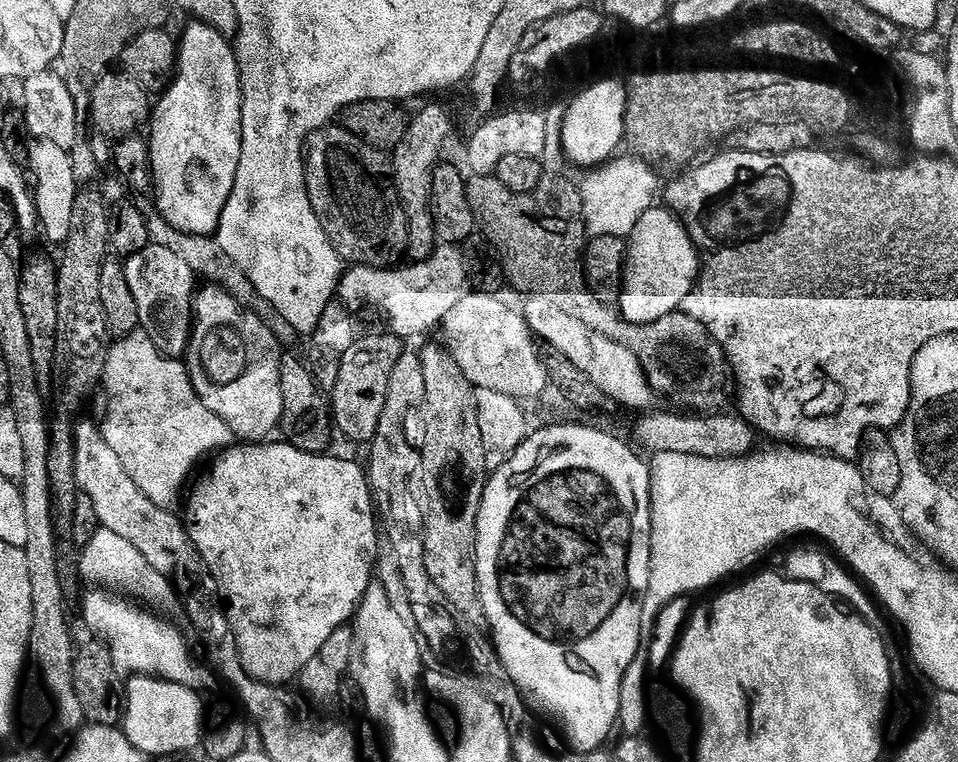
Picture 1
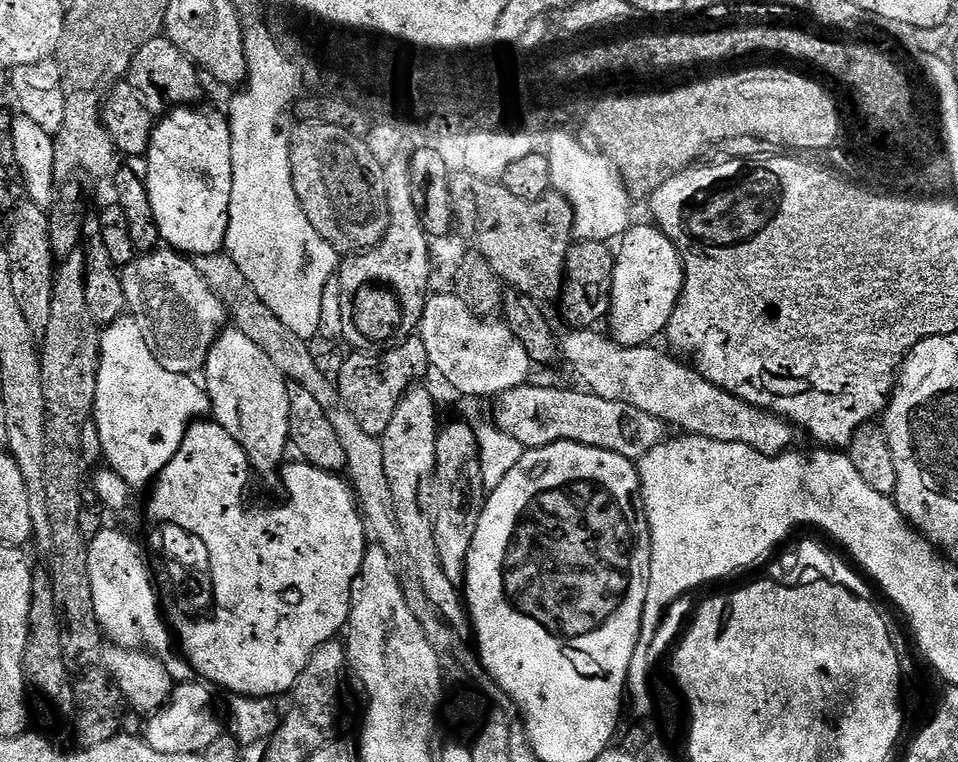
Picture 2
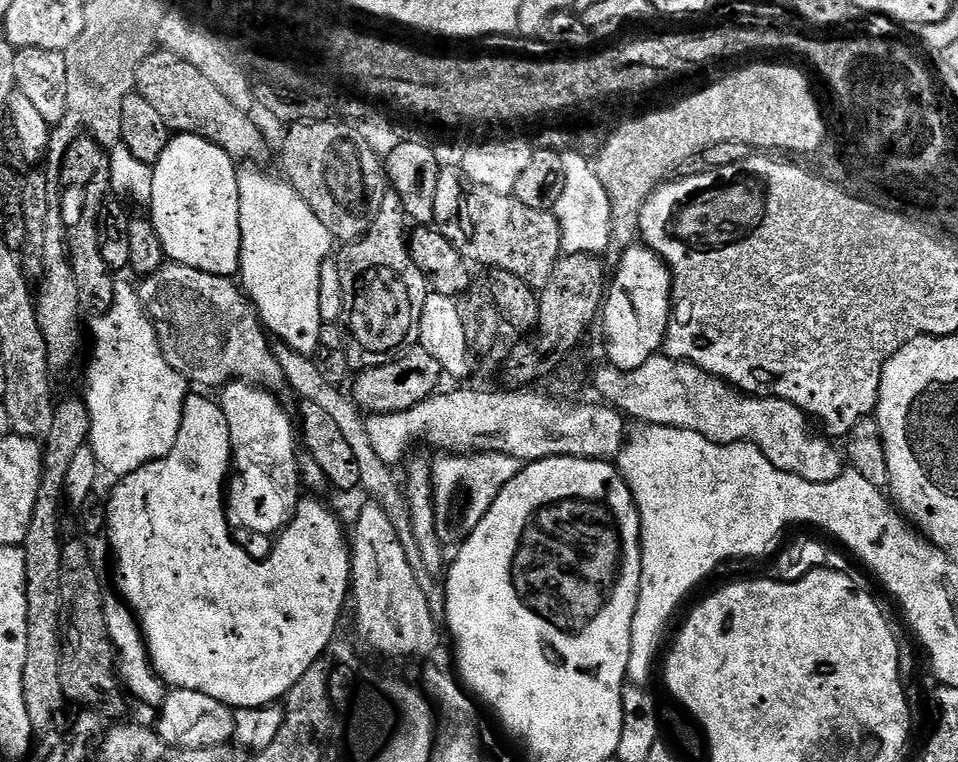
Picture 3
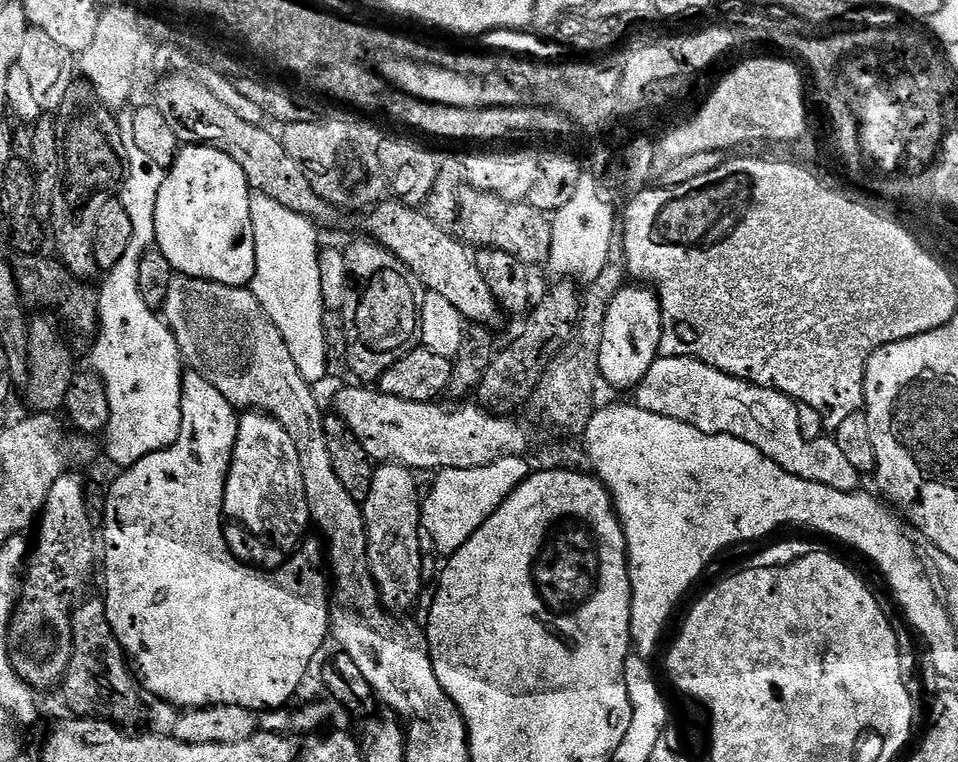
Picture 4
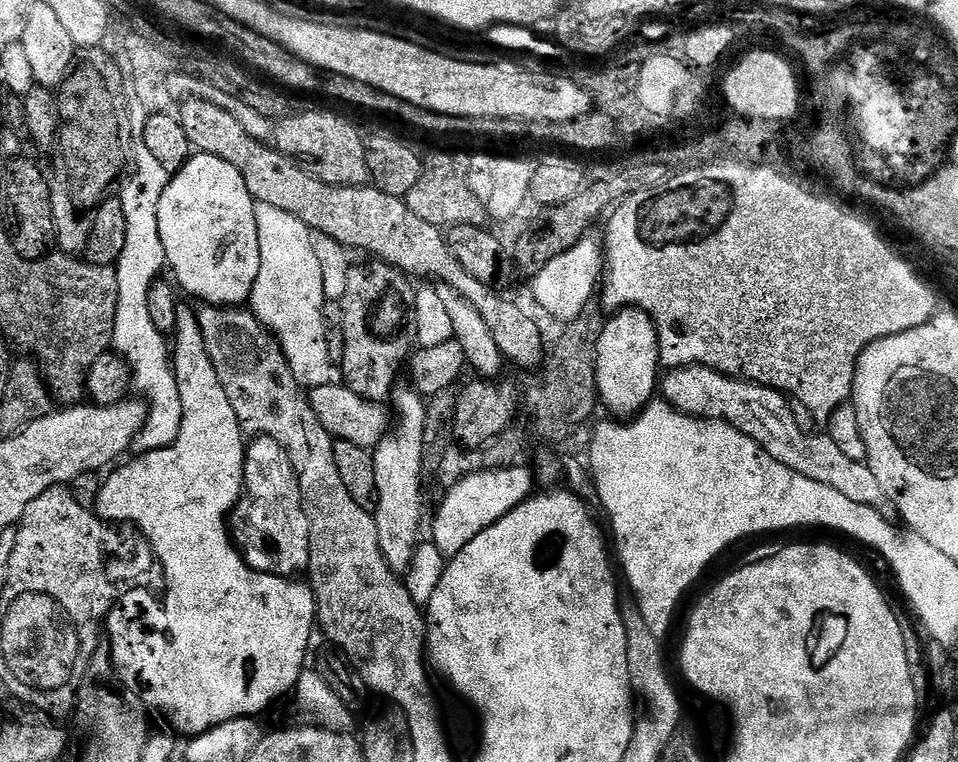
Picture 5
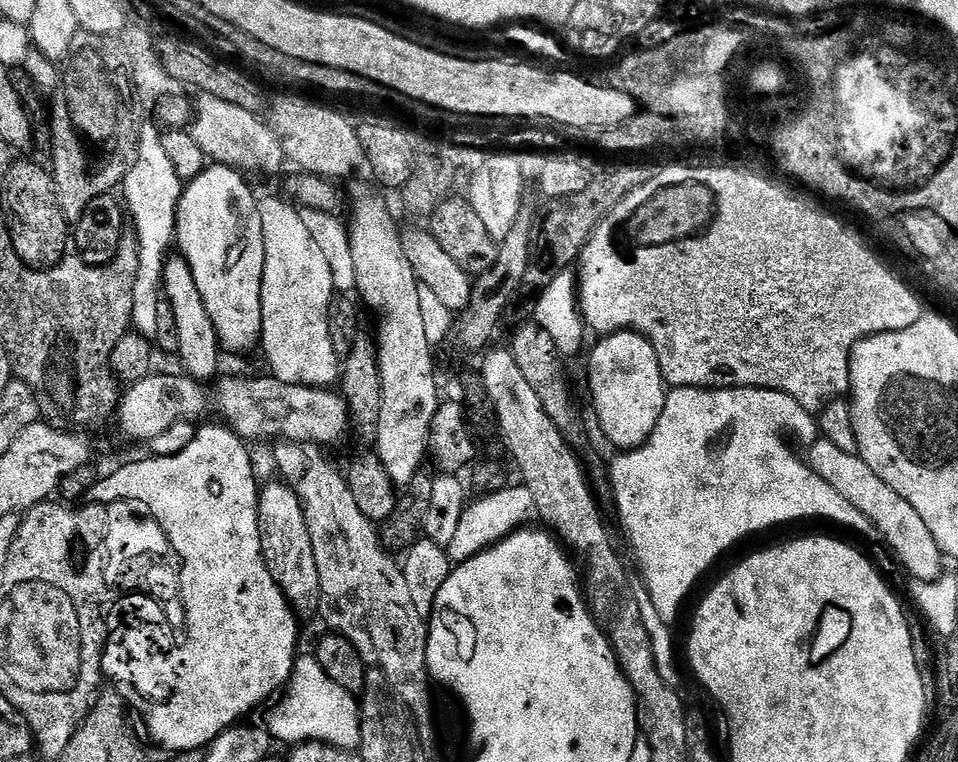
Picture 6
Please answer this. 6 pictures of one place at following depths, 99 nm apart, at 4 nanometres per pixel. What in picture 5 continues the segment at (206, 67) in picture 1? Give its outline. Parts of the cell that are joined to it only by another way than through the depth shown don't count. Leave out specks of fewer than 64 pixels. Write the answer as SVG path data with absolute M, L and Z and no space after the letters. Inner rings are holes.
M196 152L174 173L162 194L162 202L158 202L158 234L162 234L164 258L170 272L172 268L176 275L175 283L181 293L189 292L194 299L218 308L235 308L251 301L260 269L256 205L242 174L217 156Z

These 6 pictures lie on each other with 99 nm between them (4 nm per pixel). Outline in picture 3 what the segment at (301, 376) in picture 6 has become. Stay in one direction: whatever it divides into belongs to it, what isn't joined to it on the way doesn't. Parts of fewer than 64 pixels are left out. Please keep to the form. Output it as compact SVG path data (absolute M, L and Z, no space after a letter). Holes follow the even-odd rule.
M244 166L239 169L240 177L238 178L238 214L240 215L240 225L242 226L242 250L240 251L240 270L238 273L239 283L242 285L243 291L250 297L260 317L260 322L264 325L265 329L267 329L279 343L290 346L298 354L312 356L320 341L320 330L322 327L320 311L318 310L320 275L322 274L324 261L329 259L331 252L328 251L331 250L332 244L334 245L334 238L330 234L330 230L326 230L326 226L322 226L322 222L318 222L318 214L314 214L314 210L310 210L310 206L306 206L306 202L295 192L287 179L279 178L280 180L275 180L274 177L267 176L260 168L248 167L252 166Z

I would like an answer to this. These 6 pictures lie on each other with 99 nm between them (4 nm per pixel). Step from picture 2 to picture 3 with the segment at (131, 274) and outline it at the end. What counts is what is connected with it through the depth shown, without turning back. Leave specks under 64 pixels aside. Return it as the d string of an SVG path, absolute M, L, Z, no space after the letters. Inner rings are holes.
M166 262L157 272L143 277L139 283L140 303L144 305L152 323L156 325L162 354L168 365L185 380L193 385L205 384L213 390L233 380L247 380L250 384L267 388L273 394L279 393L280 387L285 387L282 366L278 362L273 345L268 345L269 333L261 324L251 299L245 295L235 279L206 274L190 266Z

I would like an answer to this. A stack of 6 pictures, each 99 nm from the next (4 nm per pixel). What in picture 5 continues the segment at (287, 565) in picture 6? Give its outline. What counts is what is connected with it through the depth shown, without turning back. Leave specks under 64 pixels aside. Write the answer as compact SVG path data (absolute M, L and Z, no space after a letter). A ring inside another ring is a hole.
M257 436L247 445L244 454L244 494L232 510L230 528L238 540L240 535L238 547L244 561L255 572L285 578L296 578L307 573L310 562L310 522L304 513L302 494L290 454L286 454L286 450L282 450L282 446L278 446L272 436Z

